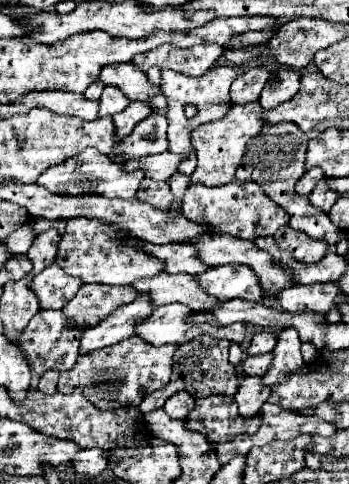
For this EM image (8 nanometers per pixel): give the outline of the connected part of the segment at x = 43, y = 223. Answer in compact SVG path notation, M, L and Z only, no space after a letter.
M35 218L35 234L41 234L49 228L57 228L59 234L63 234L63 226L65 226L65 220L59 220L59 222L51 222L47 218Z

